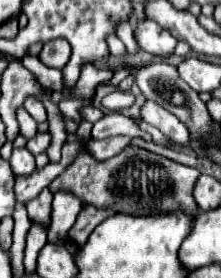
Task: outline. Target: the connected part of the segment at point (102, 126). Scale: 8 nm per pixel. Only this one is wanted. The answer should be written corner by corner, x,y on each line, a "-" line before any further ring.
106,111
102,119
98,119
92,127
92,139
106,139
112,135
128,135
128,137
142,137
142,139
150,139
148,133
140,131
140,127
128,119
126,115
118,113
118,111

